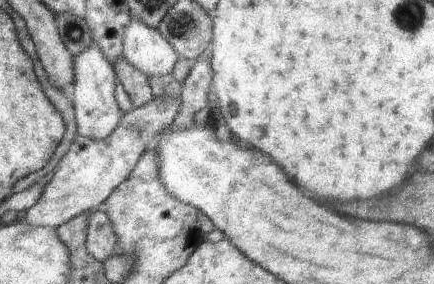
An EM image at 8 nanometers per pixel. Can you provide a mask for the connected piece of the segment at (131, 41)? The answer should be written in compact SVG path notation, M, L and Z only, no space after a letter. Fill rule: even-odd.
M132 20L124 29L124 58L145 76L166 76L172 73L179 59L172 45L145 22Z

